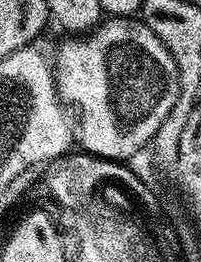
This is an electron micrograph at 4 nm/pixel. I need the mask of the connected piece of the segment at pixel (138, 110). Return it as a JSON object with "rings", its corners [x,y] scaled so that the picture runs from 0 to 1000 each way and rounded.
{"rings":[[[532,65],[522,80],[468,103],[433,137],[348,137],[333,160],[289,191],[289,237],[264,256],[269,309],[299,347],[299,374],[313,393],[358,401],[388,416],[388,466],[378,450],[378,542],[388,542],[413,576],[433,588],[468,588],[488,603],[557,603],[572,611],[632,611],[662,588],[701,580],[721,557],[741,561],[761,546],[786,492],[816,473],[816,458],[856,427],[856,412],[886,378],[886,263],[876,260],[876,229],[836,198],[836,183],[796,153],[796,137],[776,137],[776,122],[756,122],[756,107],[736,107],[721,84],[682,65],[637,69]]]}

